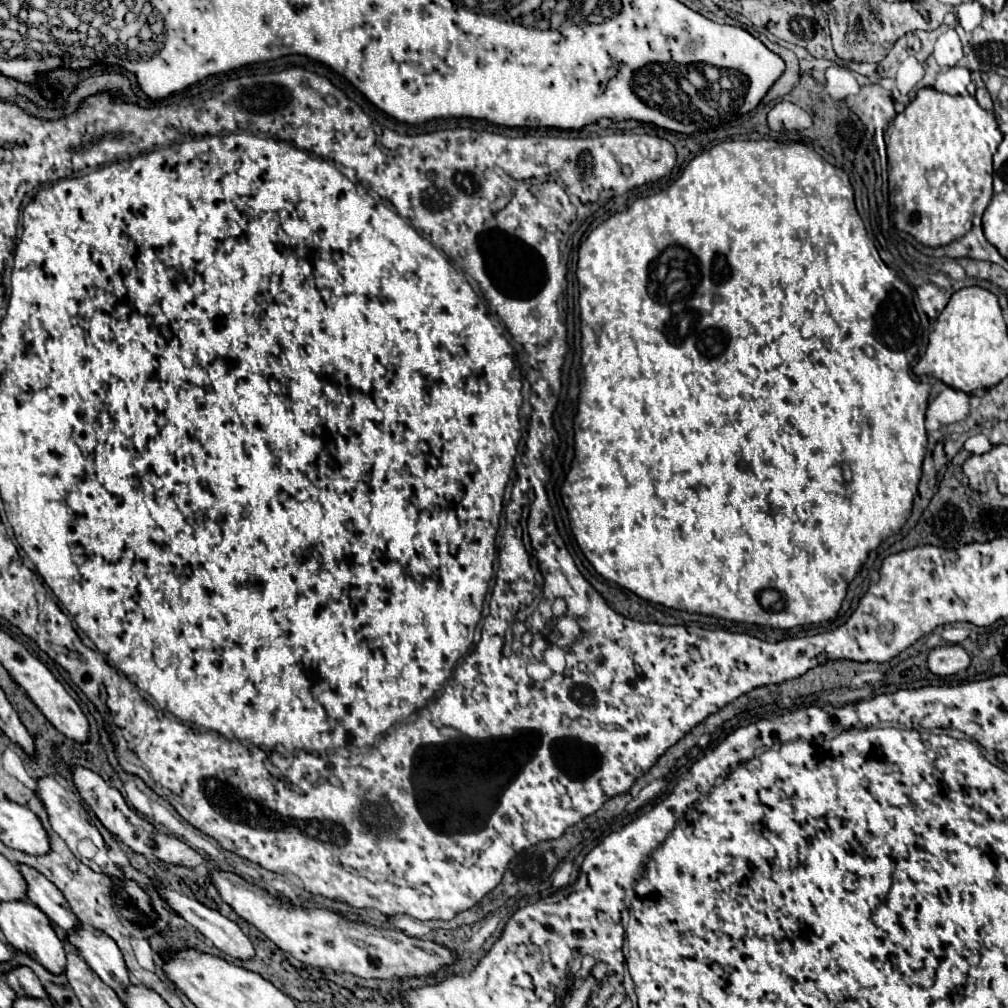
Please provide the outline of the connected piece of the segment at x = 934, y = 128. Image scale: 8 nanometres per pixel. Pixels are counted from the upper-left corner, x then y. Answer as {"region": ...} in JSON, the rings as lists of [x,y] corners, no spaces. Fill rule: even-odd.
{"region":[[[919,88],[915,100],[911,104],[907,104],[907,108],[897,114],[897,118],[893,120],[891,126],[891,136],[889,136],[889,144],[887,144],[887,158],[889,158],[889,204],[891,204],[891,212],[893,212],[893,220],[897,224],[897,228],[909,232],[917,242],[925,244],[925,246],[945,246],[961,236],[965,236],[972,228],[973,218],[982,215],[988,206],[993,195],[993,154],[997,150],[997,146],[1001,144],[1003,134],[997,126],[997,120],[993,116],[993,112],[983,110],[977,100],[973,96],[951,96],[945,92],[939,92],[935,88]]]}

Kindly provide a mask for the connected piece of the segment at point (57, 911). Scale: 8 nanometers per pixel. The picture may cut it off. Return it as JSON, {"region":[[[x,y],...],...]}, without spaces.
{"region":[[[17,864],[17,870],[21,872],[23,880],[25,880],[25,886],[27,886],[27,898],[41,910],[49,916],[49,920],[71,932],[73,928],[79,926],[79,920],[77,916],[71,912],[67,900],[63,898],[63,894],[59,892],[59,888],[45,880],[45,876],[41,876],[41,872],[37,872],[35,868],[29,868],[27,864]]]}

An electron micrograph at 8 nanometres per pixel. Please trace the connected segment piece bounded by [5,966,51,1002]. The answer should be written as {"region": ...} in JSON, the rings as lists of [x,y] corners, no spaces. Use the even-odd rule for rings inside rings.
{"region":[[[17,966],[17,968],[9,970],[5,974],[5,980],[15,990],[17,996],[33,996],[33,998],[41,998],[45,1002],[51,1002],[47,992],[43,990],[39,978],[35,976],[35,972],[29,966]]]}

